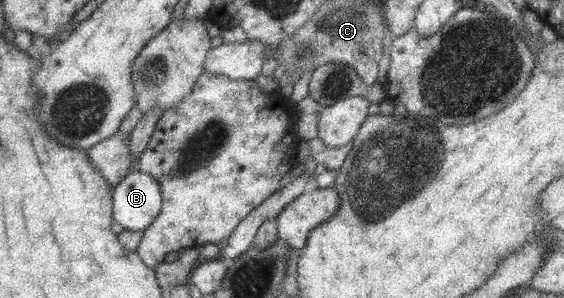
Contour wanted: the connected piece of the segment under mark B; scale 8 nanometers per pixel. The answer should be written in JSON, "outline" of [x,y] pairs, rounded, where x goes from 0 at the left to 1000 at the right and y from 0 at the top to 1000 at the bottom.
{"outline":[[[245,570],[229,574],[202,624],[197,654],[199,735],[220,772],[252,779],[285,705],[280,611]]]}

